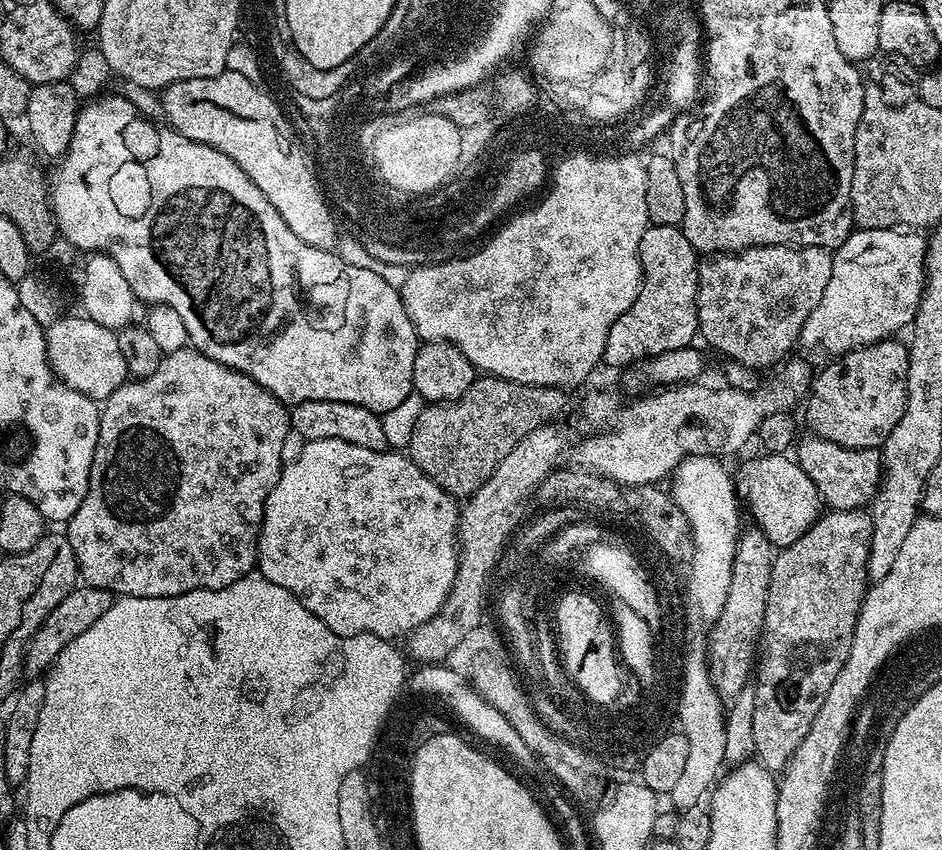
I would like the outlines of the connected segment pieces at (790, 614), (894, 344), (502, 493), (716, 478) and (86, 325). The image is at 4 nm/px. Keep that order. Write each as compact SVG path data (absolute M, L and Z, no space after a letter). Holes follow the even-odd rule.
M855 508L854 510L828 510L825 511L810 526L810 530L806 530L806 534L802 534L802 538L798 538L798 542L794 542L790 546L779 549L776 554L776 561L772 567L772 581L770 582L770 590L768 591L768 601L766 602L766 618L764 619L764 630L762 633L762 647L758 652L758 667L754 672L754 691L756 693L756 709L754 710L754 744L756 751L755 759L759 763L765 764L772 773L779 773L787 768L790 758L798 750L800 745L796 738L796 728L788 728L788 704L778 704L776 702L776 686L780 684L782 672L786 678L786 672L792 668L792 672L788 674L798 674L800 668L806 670L806 664L812 660L814 654L822 652L826 644L836 642L836 669L840 672L842 666L846 666L846 658L850 658L850 646L854 642L854 626L858 622L858 614L860 607L864 601L864 593L870 587L868 578L868 555L870 554L870 534L872 533L872 518L864 508Z
M899 339L880 340L877 344L867 344L864 348L855 348L852 352L837 355L824 369L815 373L810 395L803 409L808 419L807 431L832 442L838 442L847 448L879 449L885 438L898 426L898 418L906 410L908 393L908 346Z
M545 426L527 432L498 462L494 474L481 486L473 496L463 501L459 520L461 522L462 547L464 548L464 563L460 570L459 579L455 580L452 592L440 608L440 613L430 622L418 626L407 637L407 655L417 661L417 665L439 664L447 661L451 652L463 645L467 636L480 627L482 612L480 611L480 591L483 588L484 575L489 565L496 559L501 540L508 534L512 524L521 525L525 519L524 503L533 499L536 488L561 463L560 455L564 452L564 436L556 426Z
M688 456L670 477L672 501L683 505L696 527L697 547L692 550L695 568L692 573L692 600L701 615L716 619L722 614L726 593L730 588L729 564L734 560L736 541L740 538L740 508L734 476L714 456ZM737 504L737 505L736 505ZM740 507L740 508L739 508Z
M61 315L52 325L45 327L44 337L48 347L48 365L57 378L91 400L108 400L110 394L129 379L126 358L122 358L116 332L92 321L88 315Z

